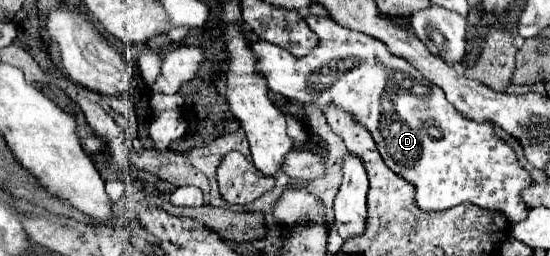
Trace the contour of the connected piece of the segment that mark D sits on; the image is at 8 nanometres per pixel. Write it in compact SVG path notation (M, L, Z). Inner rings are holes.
M328 16L310 18L308 22L310 22L310 28L312 28L312 30L316 32L316 36L318 36L318 44L316 44L314 50L310 50L310 52L308 52L306 56L302 56L302 58L290 56L290 52L288 52L286 48L280 48L280 46L276 46L276 44L272 44L272 42L264 42L264 40L258 42L258 46L256 46L256 48L260 48L260 50L252 48L252 50L256 52L258 58L256 68L258 68L260 74L266 76L268 88L270 88L272 92L278 92L278 94L282 94L282 96L286 96L286 98L290 98L290 100L298 100L298 102L308 104L308 106L316 106L318 110L326 110L326 106L336 104L336 106L340 106L344 112L352 114L352 118L356 118L356 122L360 122L360 124L372 134L374 142L376 142L376 146L378 146L378 152L380 152L380 156L384 158L386 166L388 166L390 170L394 170L398 176L408 178L408 180L416 186L416 202L418 202L418 206L420 206L422 210L426 210L426 212L428 212L428 210L432 210L432 212L436 212L436 210L448 210L448 208L458 206L458 204L462 204L462 202L472 202L472 204L476 204L476 206L480 206L480 208L486 208L486 210L500 210L500 212L508 214L508 220L510 220L510 222L520 222L520 220L524 220L524 218L528 216L528 208L526 208L526 204L522 202L520 192L522 192L526 186L532 186L534 182L530 180L530 174L518 164L518 158L516 158L516 154L512 152L512 148L510 148L504 140L500 140L500 138L494 134L494 126L490 126L490 124L478 124L478 122L472 122L472 120L464 118L464 116L446 100L444 92L442 92L436 84L428 82L428 80L426 80L420 72L416 72L416 68L410 66L404 58L390 54L388 48L384 46L384 42L378 42L376 38L372 38L372 36L368 36L368 34L348 30L346 26L336 24L336 22L334 22L332 18L328 18ZM316 76L336 76L336 78L334 78L332 82L324 82L322 88L318 90L318 88L316 88Z

